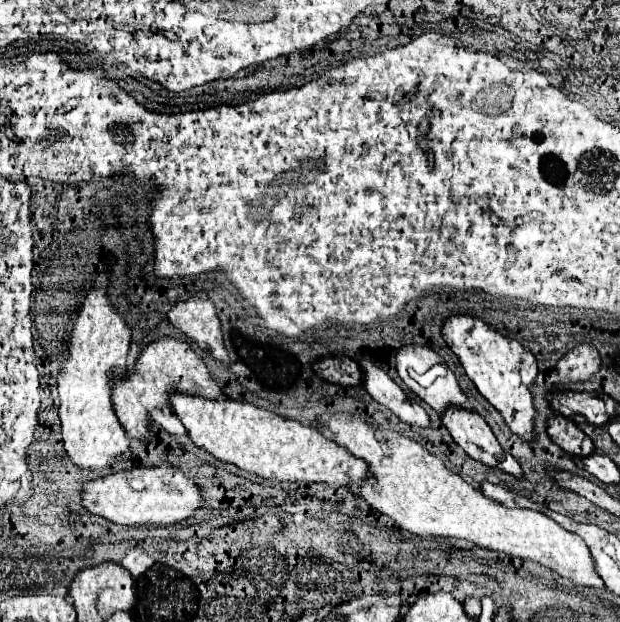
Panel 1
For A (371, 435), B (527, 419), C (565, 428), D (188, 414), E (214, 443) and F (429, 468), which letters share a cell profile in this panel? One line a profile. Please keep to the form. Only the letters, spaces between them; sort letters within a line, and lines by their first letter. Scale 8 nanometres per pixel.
A F
B
C
D E

